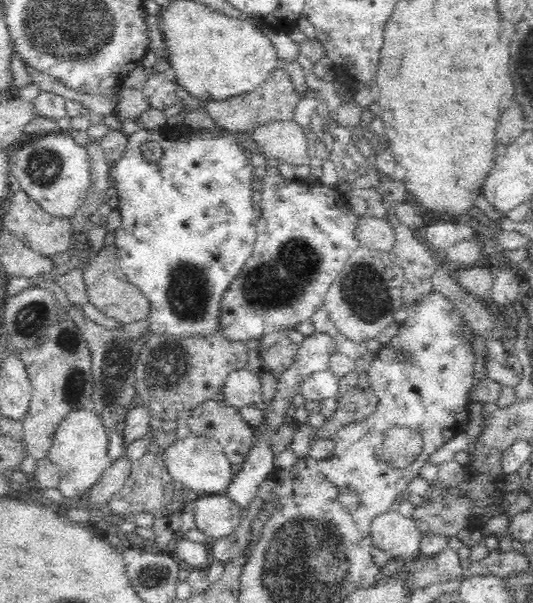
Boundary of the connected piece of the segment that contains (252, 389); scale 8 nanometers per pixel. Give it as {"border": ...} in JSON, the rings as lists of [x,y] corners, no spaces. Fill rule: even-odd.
{"border":[[[248,369],[233,372],[222,388],[225,402],[236,408],[263,407],[261,396],[261,380],[259,374],[254,374]]]}

